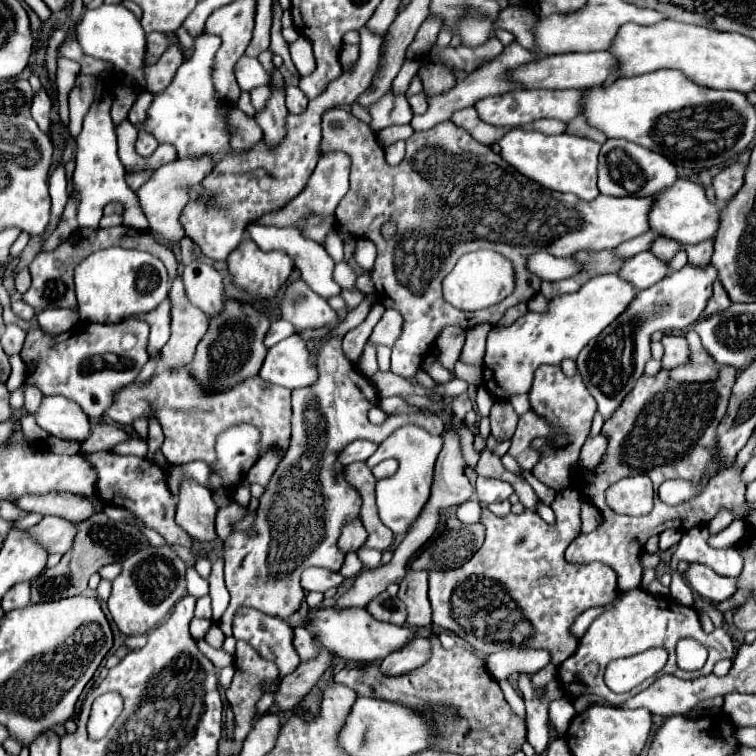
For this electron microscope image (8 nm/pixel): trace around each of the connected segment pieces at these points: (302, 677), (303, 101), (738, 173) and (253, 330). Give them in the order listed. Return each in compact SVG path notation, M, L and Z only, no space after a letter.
M322 648L318 658L310 662L302 662L296 672L282 678L278 682L278 690L274 692L274 708L278 710L292 710L298 706L298 702L314 688L316 680L330 668L332 654Z
M296 86L286 88L286 108L290 114L302 114L308 108L308 98Z
M730 164L724 170L720 170L714 178L712 178L712 188L716 194L716 200L720 204L724 204L726 200L730 200L730 196L734 196L734 192L738 192L738 188L742 186L742 176L744 176L744 166L742 164Z
M226 300L226 312L210 320L206 336L196 348L196 356L190 362L190 376L208 392L228 392L248 378L258 376L262 360L266 358L264 334L270 326L270 316L254 310L248 304Z

